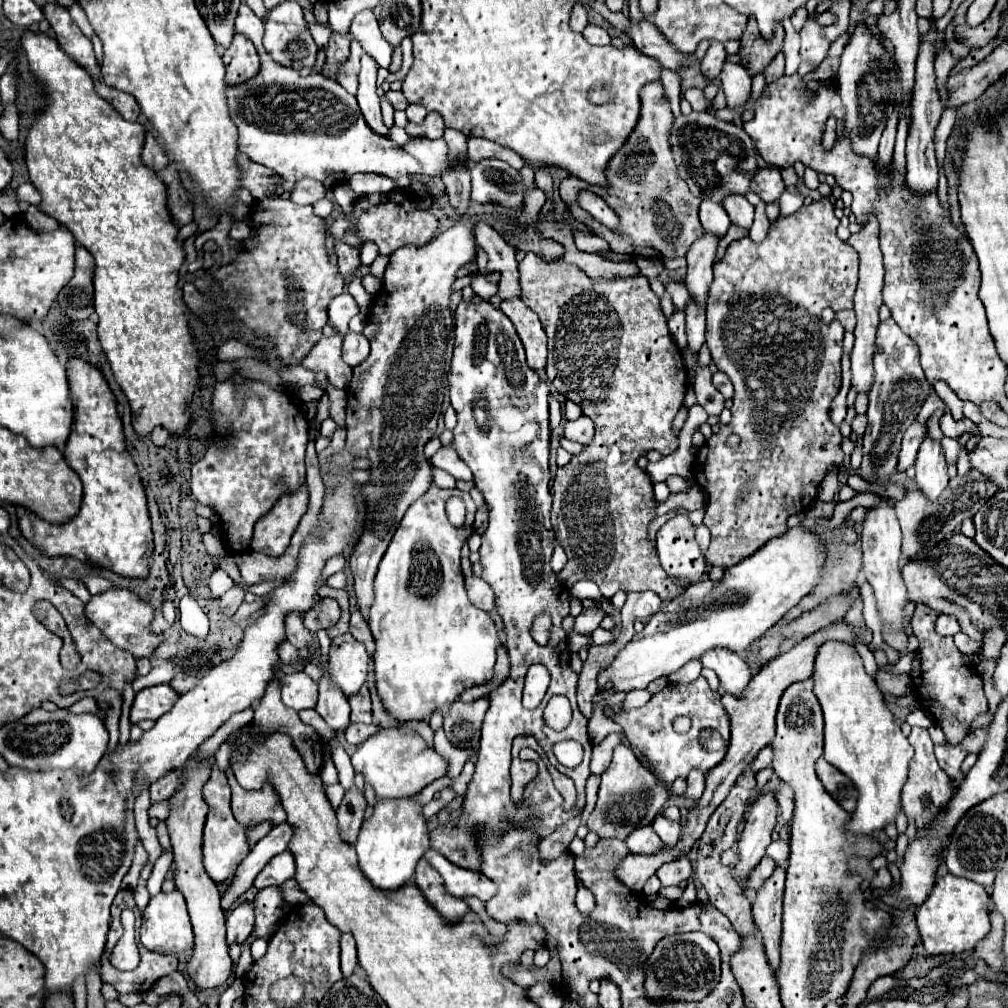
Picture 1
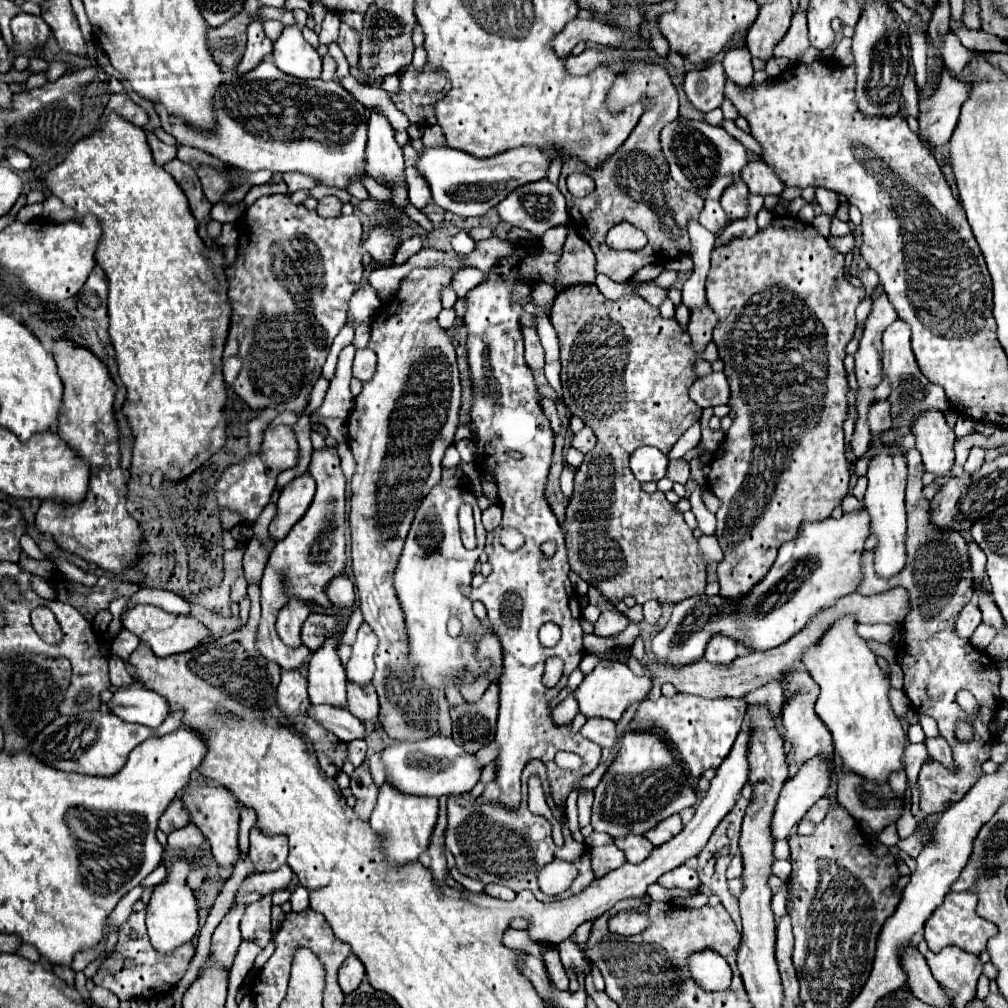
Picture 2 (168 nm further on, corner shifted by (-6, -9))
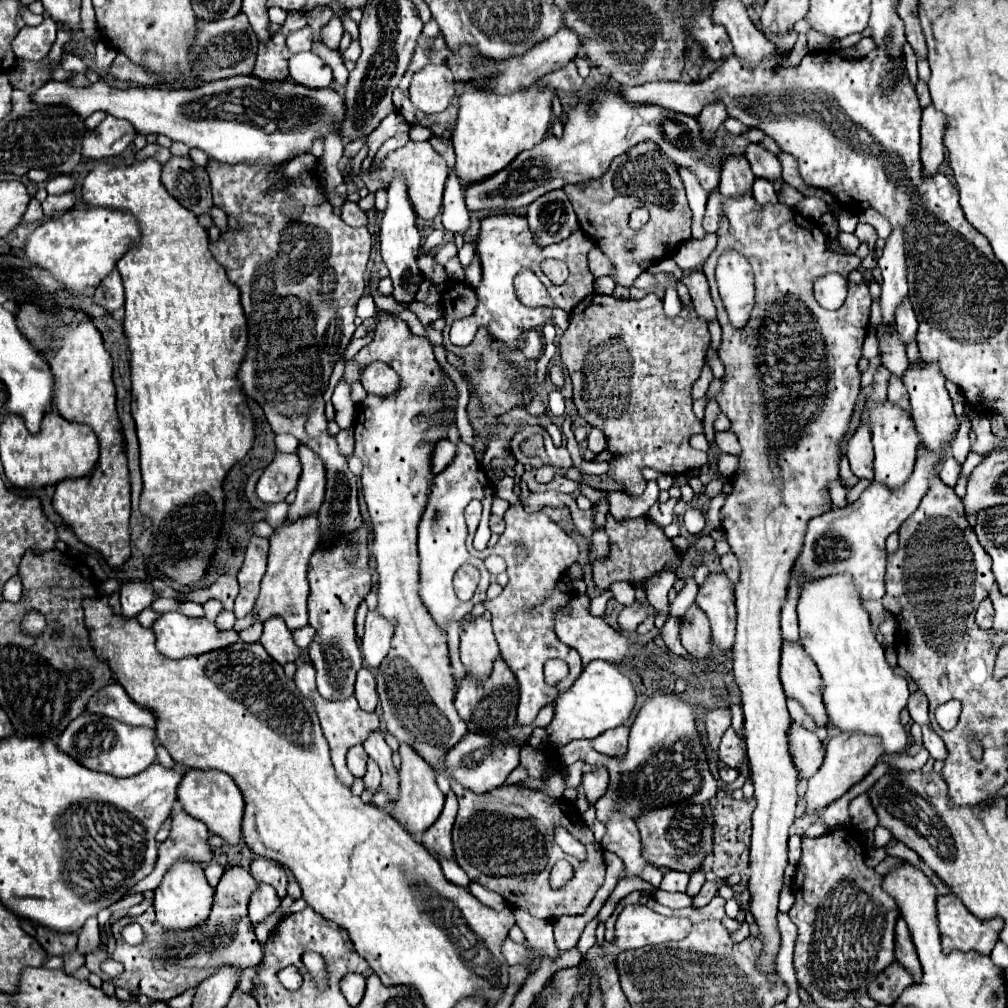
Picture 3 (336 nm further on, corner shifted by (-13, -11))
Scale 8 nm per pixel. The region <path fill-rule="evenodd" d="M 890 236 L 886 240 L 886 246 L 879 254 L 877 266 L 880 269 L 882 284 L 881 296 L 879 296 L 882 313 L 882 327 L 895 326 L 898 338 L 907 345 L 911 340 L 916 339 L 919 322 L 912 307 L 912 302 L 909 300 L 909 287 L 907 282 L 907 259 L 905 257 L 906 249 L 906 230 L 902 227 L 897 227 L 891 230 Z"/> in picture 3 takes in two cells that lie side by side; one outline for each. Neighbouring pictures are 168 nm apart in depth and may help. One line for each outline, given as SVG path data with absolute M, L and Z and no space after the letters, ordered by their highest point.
M897 227L891 230L886 246L879 254L877 266L880 269L882 284L879 296L882 313L882 327L895 325L895 312L903 299L909 297L907 282L906 230Z
M909 298L903 299L903 303L896 308L894 326L897 330L898 338L901 339L904 345L916 339L919 322Z

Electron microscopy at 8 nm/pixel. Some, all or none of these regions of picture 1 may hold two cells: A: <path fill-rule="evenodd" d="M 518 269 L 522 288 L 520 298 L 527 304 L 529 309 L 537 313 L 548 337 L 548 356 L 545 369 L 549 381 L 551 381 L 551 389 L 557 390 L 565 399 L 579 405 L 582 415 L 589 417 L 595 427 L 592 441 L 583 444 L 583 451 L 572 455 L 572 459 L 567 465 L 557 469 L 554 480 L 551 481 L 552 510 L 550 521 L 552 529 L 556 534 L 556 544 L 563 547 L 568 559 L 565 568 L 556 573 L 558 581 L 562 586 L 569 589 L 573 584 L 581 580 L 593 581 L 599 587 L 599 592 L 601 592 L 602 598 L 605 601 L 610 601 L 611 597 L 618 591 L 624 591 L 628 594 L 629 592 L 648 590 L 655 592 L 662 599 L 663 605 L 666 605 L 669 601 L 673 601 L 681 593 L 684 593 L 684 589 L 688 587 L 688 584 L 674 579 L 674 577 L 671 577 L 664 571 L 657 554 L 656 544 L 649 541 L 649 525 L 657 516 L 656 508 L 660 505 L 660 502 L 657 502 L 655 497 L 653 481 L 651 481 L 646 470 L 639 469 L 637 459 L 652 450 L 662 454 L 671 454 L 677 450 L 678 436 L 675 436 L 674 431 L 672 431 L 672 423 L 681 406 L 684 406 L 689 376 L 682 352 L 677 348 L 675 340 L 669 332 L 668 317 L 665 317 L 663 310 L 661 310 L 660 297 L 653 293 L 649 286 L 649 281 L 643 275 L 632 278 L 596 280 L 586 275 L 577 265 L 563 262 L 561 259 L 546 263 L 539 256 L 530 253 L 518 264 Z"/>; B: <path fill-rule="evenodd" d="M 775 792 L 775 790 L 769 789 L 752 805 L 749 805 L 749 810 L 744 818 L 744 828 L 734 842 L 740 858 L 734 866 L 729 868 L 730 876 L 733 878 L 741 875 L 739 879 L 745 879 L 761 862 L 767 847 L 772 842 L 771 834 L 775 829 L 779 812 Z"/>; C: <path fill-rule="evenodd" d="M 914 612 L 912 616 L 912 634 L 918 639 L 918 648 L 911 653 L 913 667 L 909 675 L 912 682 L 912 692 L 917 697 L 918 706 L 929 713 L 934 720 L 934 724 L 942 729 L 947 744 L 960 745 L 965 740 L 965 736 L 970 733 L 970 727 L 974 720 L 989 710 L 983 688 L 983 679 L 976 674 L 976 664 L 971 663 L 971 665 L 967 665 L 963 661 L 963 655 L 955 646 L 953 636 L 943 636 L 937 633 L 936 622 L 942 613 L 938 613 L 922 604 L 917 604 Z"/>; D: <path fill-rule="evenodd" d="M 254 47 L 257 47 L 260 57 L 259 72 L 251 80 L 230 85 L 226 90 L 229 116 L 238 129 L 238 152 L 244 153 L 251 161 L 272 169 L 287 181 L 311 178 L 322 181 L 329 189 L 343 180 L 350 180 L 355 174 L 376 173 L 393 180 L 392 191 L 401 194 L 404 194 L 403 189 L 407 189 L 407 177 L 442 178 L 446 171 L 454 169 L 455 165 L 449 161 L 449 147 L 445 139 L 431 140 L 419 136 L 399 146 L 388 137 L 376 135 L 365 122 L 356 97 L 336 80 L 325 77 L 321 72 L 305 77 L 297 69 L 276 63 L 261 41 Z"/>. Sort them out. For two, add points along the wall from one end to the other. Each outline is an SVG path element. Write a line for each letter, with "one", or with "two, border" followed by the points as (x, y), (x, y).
A: one
B: one
C: one
D: one

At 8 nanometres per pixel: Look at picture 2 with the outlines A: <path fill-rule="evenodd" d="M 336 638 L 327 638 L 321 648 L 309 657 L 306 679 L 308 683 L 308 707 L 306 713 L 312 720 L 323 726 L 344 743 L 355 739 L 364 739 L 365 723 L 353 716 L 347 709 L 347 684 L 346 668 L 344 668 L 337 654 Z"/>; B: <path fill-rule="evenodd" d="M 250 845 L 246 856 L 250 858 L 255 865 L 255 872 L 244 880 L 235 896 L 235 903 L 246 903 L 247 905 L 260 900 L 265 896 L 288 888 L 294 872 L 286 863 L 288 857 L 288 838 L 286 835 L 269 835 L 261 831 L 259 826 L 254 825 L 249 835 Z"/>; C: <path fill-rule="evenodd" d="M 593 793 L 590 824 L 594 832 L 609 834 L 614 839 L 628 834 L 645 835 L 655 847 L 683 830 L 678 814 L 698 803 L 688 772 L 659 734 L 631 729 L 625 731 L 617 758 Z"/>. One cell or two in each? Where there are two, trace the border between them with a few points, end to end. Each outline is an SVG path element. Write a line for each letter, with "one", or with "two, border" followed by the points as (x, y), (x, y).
A: two, border (309, 702), (327, 704), (345, 708)
B: two, border (286, 864), (270, 871), (255, 871)
C: two, border (677, 815), (675, 813), (666, 817), (654, 828), (649, 829), (646, 834)

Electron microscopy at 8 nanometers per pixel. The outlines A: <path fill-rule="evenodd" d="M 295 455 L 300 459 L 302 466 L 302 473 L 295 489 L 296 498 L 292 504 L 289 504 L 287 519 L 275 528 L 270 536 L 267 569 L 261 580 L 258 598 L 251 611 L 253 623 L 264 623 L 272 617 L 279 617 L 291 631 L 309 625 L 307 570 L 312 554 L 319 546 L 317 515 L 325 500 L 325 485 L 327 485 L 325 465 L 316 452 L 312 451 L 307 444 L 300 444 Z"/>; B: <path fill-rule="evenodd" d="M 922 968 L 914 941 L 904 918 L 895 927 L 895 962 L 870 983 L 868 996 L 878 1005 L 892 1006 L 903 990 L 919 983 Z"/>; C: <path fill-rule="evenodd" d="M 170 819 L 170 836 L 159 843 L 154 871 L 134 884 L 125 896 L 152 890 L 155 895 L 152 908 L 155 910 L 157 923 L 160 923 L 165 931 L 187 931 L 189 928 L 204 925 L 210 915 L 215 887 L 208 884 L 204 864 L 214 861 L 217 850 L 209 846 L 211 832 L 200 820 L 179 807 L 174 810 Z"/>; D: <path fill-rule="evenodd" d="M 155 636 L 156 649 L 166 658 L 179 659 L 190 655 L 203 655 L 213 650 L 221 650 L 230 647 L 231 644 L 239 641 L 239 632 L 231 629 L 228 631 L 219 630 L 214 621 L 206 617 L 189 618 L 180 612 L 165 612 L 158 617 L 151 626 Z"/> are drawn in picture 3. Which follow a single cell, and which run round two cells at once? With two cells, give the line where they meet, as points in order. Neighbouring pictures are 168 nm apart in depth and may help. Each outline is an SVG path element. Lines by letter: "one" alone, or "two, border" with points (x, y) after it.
A: two, border (317, 512), (313, 510), (296, 520), (287, 519)
B: two, border (895, 961), (912, 976), (914, 983)
C: two, border (203, 864), (192, 859), (178, 859), (162, 875), (153, 891)
D: one

